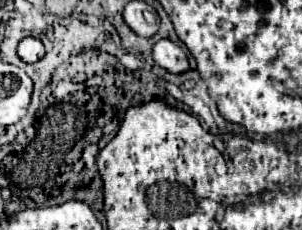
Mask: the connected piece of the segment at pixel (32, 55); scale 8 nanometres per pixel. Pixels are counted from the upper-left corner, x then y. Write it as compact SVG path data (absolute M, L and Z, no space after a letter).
M23 38L19 42L19 58L23 62L37 62L45 56L45 46L41 44L39 38Z

